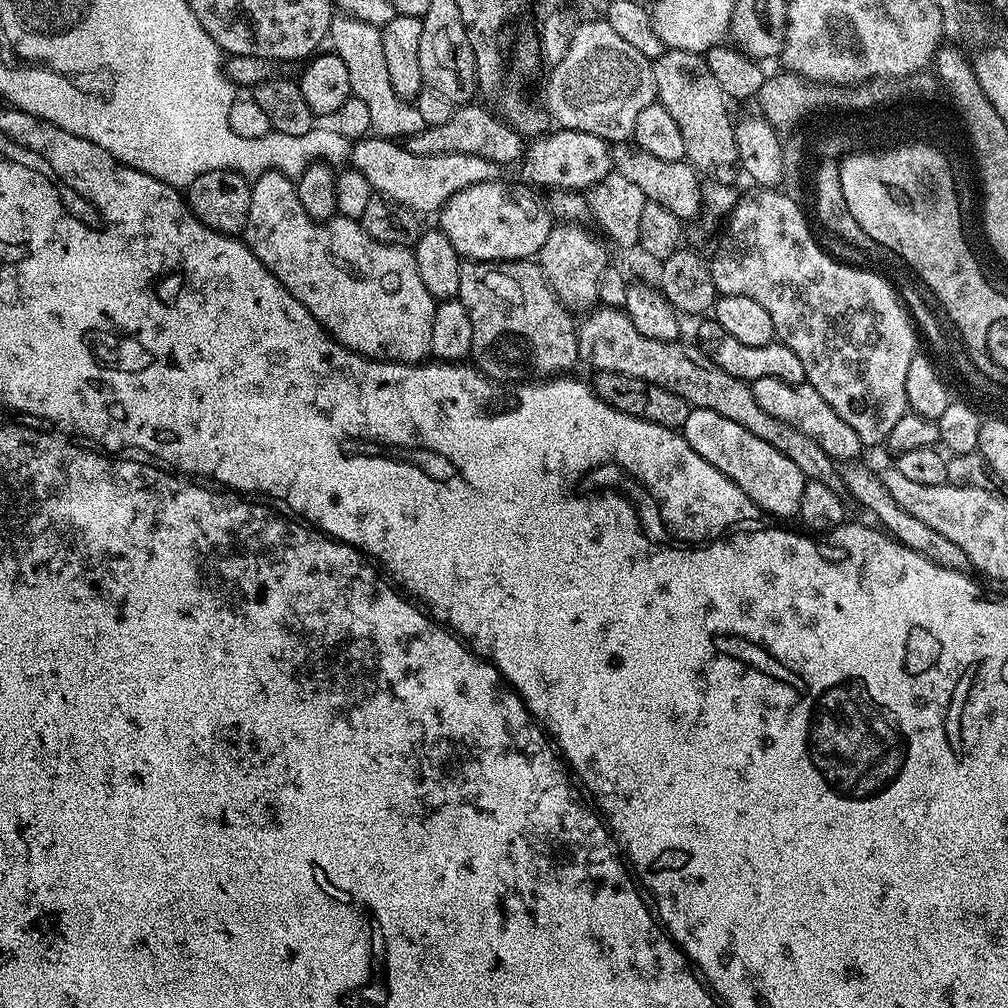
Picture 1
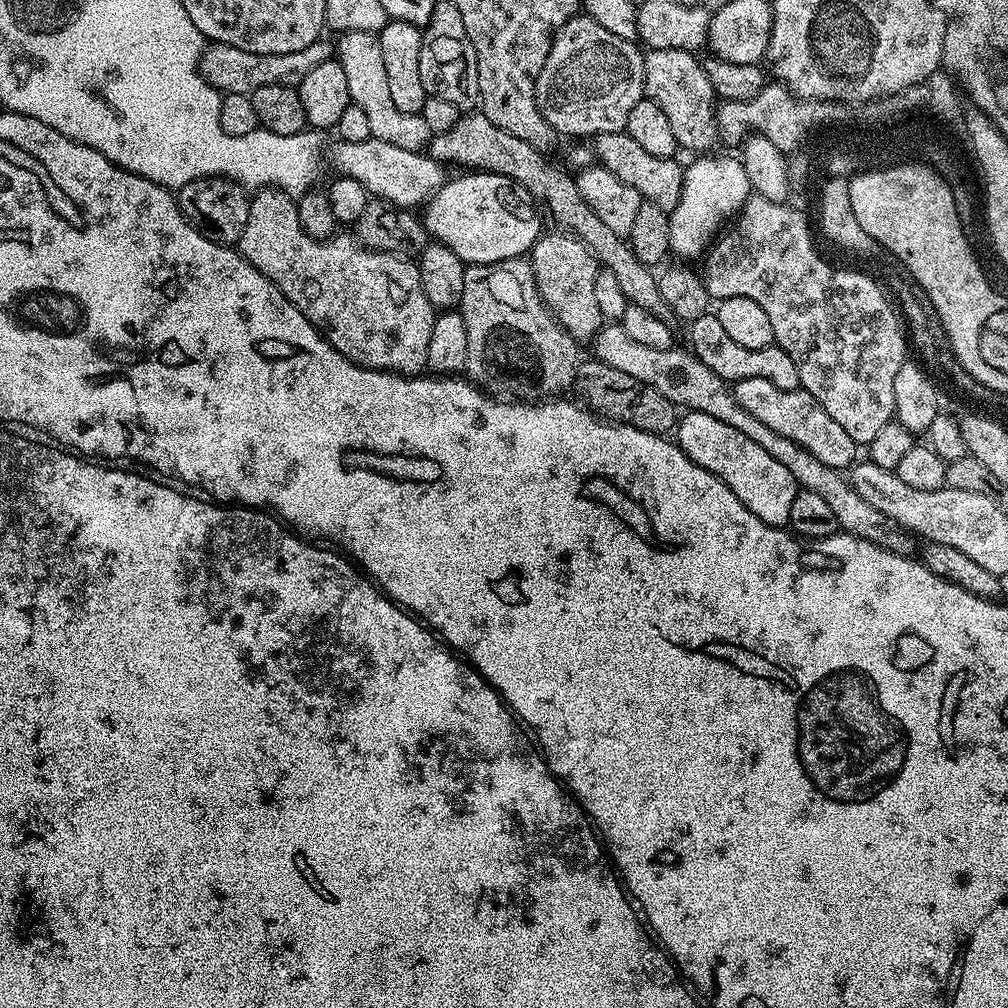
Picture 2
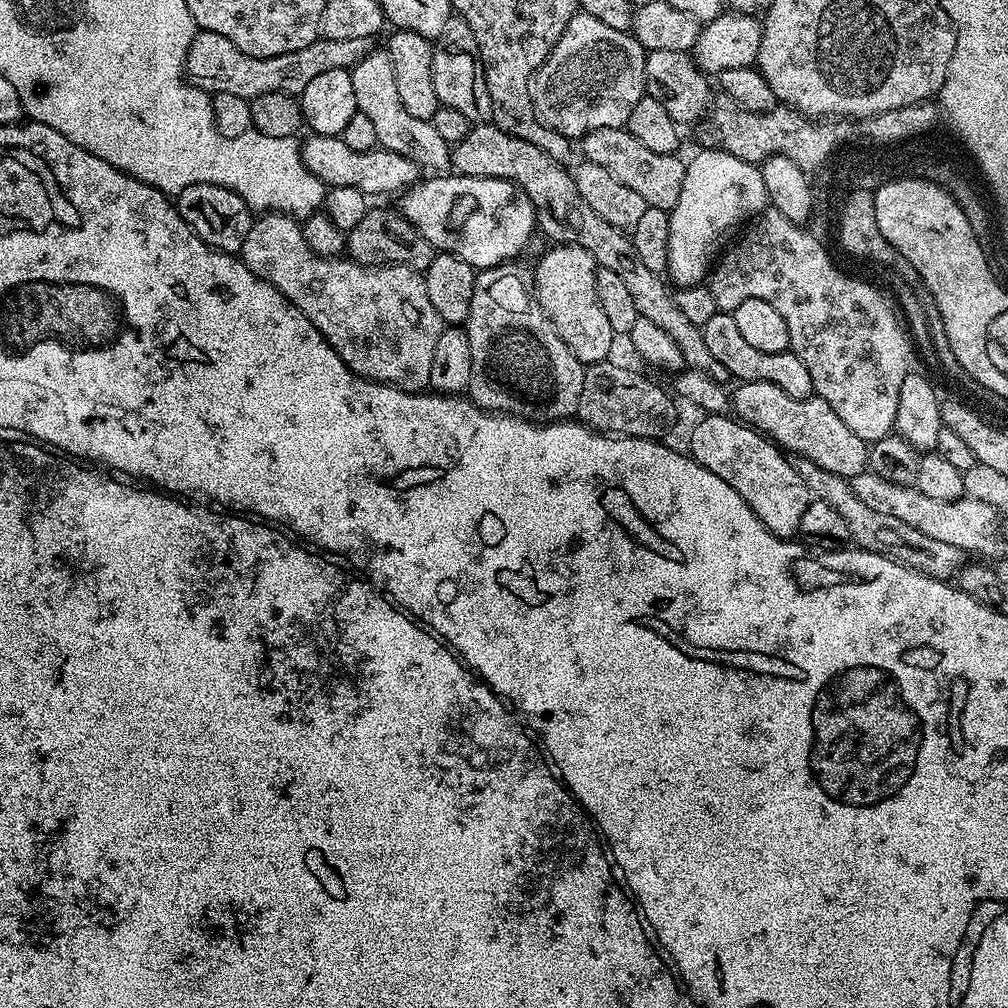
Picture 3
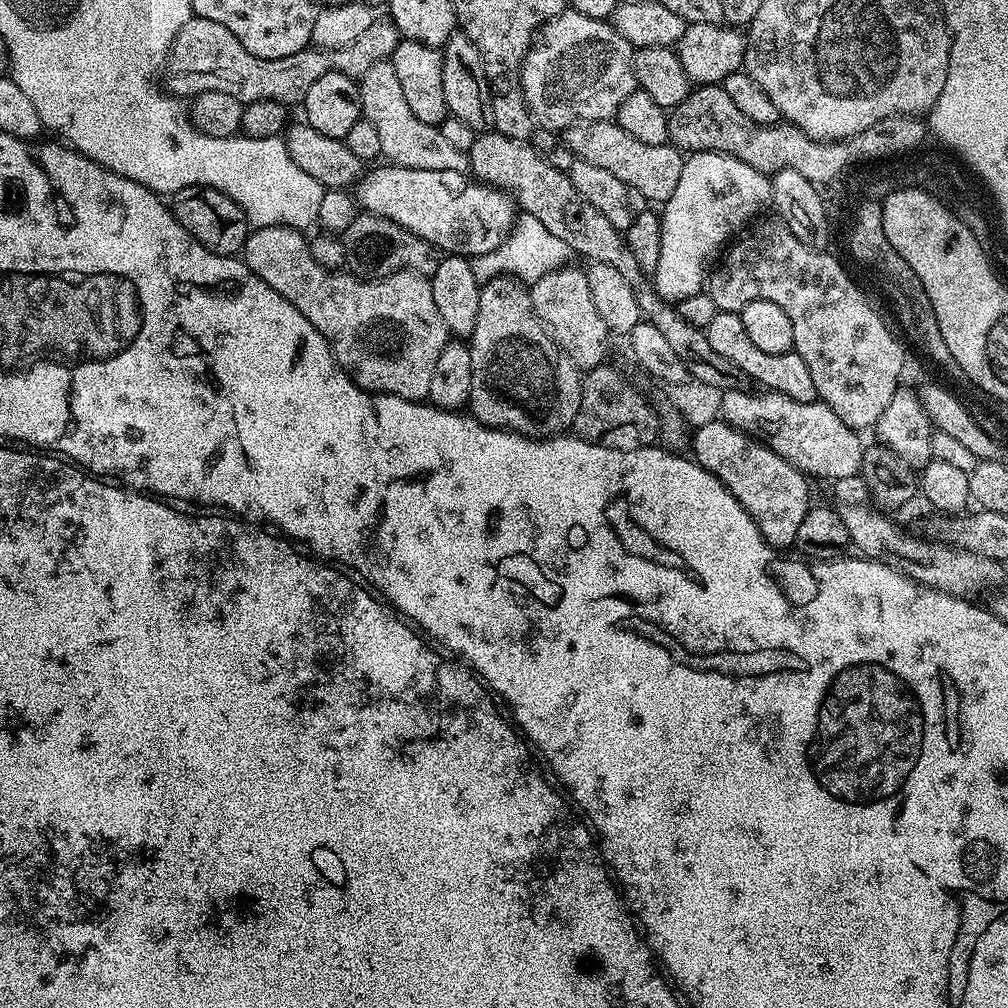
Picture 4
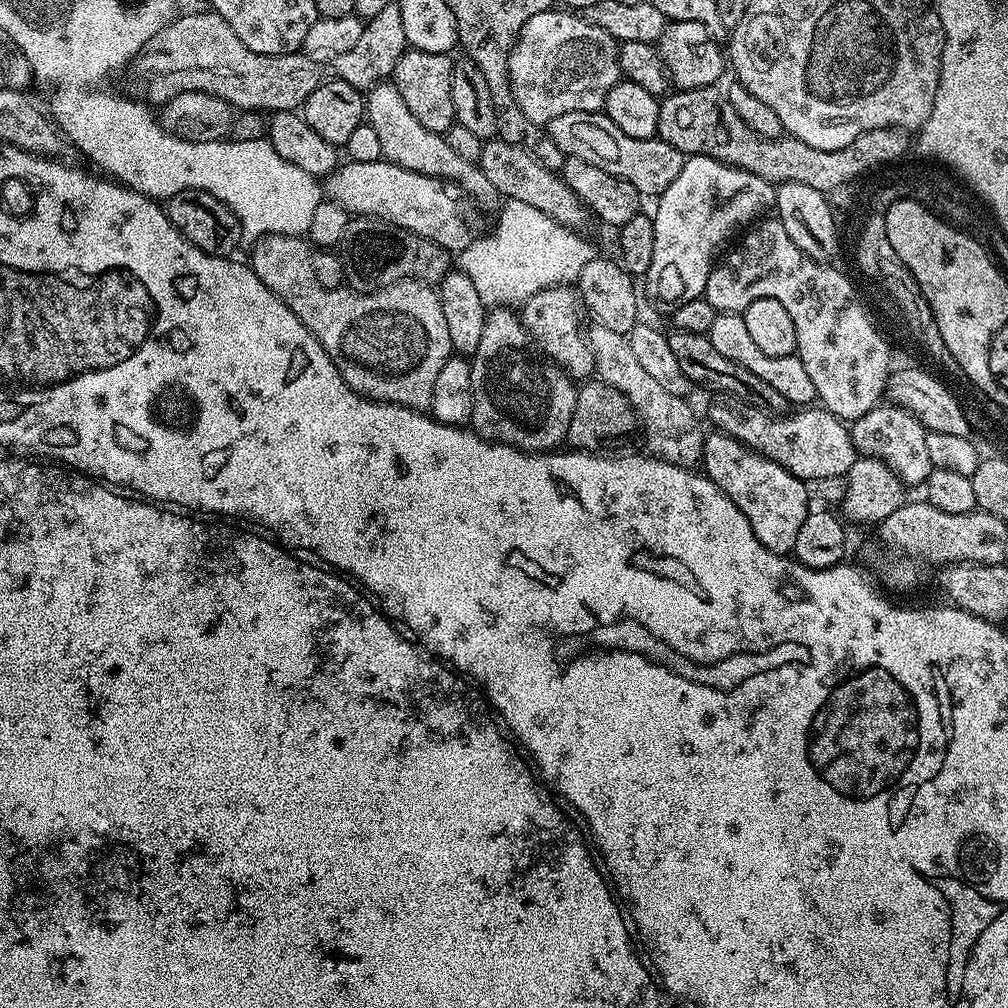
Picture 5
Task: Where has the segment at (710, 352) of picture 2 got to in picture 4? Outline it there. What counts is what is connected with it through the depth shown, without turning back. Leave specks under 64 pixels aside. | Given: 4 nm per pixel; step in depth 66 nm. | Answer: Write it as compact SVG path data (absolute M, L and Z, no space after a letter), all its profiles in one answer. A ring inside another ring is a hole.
M717 311L710 326L706 329L708 341L718 354L731 356L732 361L757 385L769 388L769 393L781 392L784 396L790 397L794 402L810 403L817 399L814 390L814 378L810 378L810 366L802 362L802 358L796 351L783 352L782 354L766 354L758 350L754 345L748 343L744 327L740 321L739 312ZM740 348L740 352L738 351Z

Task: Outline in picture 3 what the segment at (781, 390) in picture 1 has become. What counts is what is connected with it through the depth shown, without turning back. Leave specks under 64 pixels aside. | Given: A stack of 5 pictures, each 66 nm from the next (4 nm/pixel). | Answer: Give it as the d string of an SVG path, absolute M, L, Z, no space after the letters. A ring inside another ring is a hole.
M750 380L743 381L736 387L738 388L736 390L734 388L730 394L730 406L735 415L740 408L748 408L748 392L752 392L752 388L760 388L760 395L763 396L762 408L756 408L756 410L760 410L760 412L756 412L756 414L760 414L760 418L748 416L743 423L756 422L756 427L758 427L758 422L760 422L762 434L766 434L773 444L784 449L787 453L793 454L795 457L810 458L810 462L814 462L816 466L822 466L824 470L830 470L830 474L840 475L842 472L853 472L854 475L858 475L869 467L869 445L862 438L858 438L858 434L854 434L854 430L850 430L850 426L846 426L846 422L842 422L842 418L836 420L838 414L832 416L834 410L828 412L829 408L824 408L824 404L816 404L819 396L810 395L806 397L808 404L800 404L802 398L790 398L790 394L772 394L773 383Z

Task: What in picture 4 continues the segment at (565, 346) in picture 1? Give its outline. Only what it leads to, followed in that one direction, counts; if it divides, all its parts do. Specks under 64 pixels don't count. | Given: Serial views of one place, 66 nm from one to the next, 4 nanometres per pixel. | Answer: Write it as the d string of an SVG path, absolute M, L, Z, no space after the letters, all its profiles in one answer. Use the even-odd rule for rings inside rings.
M508 275L496 276L492 280L487 280L480 285L480 297L478 298L478 318L474 322L474 330L467 341L470 350L470 386L472 387L472 397L468 399L466 408L478 423L485 428L502 428L505 432L517 432L520 436L530 436L533 440L547 440L553 436L567 433L572 428L574 418L578 414L578 402L582 402L582 372L576 367L574 361L563 355L556 346L556 341L552 339L549 331L545 328L532 309L532 297L529 289L523 283L517 282Z

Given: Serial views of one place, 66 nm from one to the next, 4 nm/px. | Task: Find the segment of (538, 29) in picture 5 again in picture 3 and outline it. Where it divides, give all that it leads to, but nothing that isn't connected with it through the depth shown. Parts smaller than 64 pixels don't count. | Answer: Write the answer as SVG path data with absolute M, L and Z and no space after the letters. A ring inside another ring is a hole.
M577 11L528 86L537 122L547 131L549 128L560 136L575 138L603 128L625 127L630 110L634 110L646 94L645 55L646 49L635 36L614 30L598 22L598 18Z

